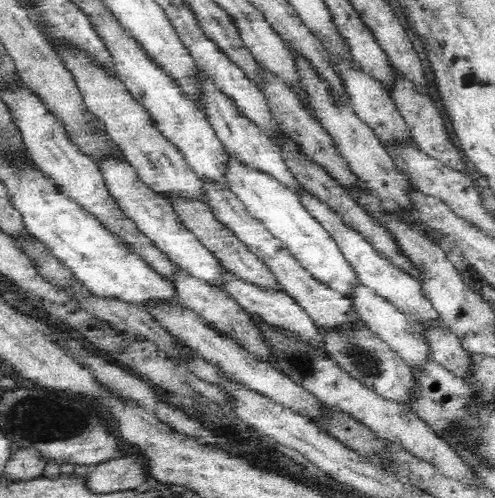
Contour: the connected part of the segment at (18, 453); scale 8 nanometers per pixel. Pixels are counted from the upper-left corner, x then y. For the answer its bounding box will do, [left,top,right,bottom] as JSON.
[2,449,46,482]

